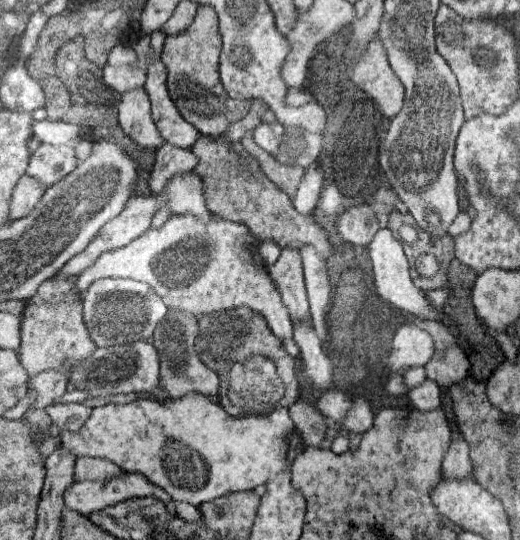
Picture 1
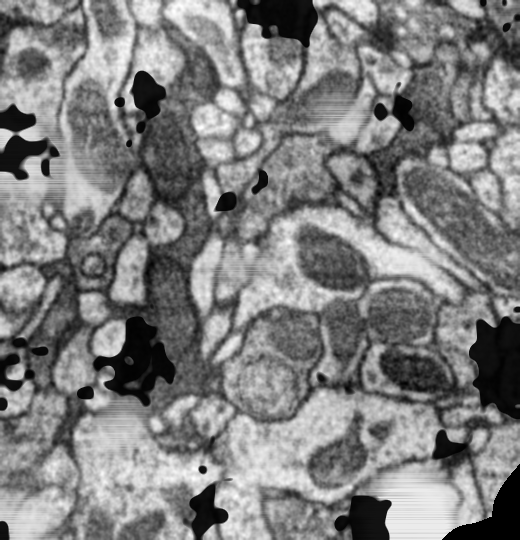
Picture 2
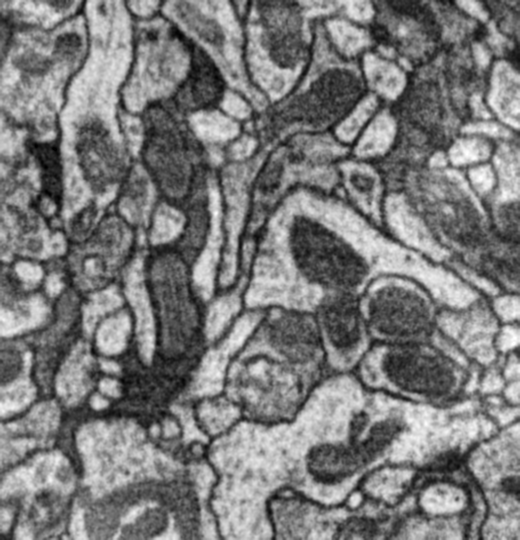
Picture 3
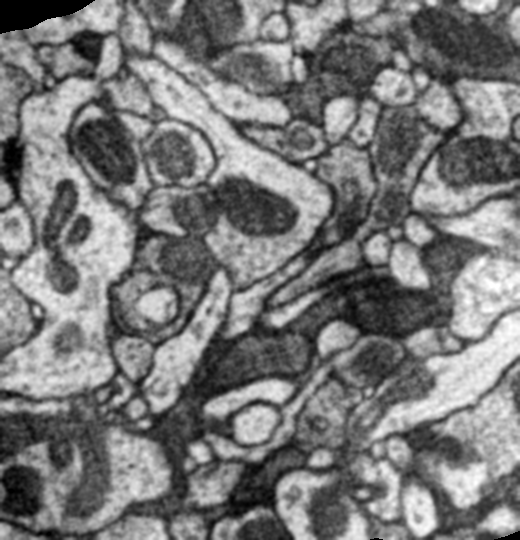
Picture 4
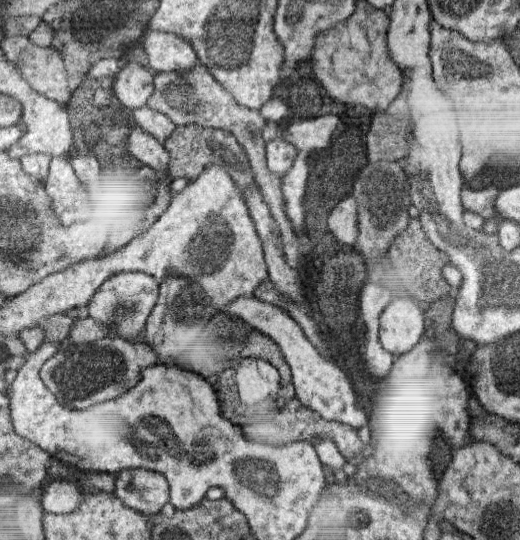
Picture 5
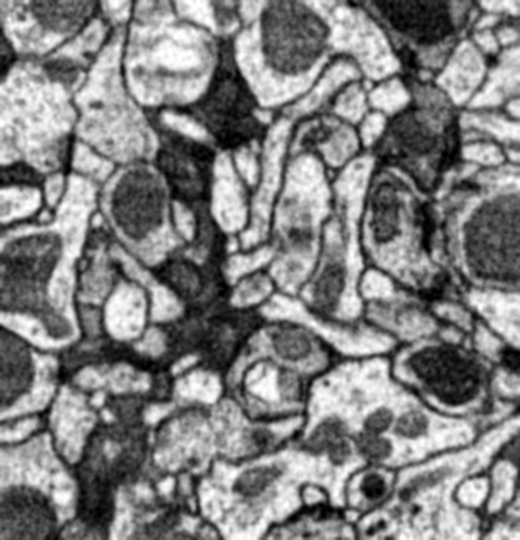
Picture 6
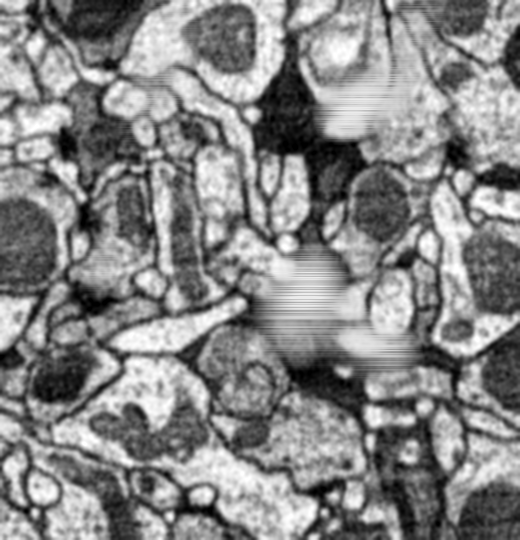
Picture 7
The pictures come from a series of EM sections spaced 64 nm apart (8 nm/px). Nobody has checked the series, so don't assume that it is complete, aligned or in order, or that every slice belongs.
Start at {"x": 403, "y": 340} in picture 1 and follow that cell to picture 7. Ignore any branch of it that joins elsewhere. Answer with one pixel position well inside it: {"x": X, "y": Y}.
{"x": 392, "y": 310}

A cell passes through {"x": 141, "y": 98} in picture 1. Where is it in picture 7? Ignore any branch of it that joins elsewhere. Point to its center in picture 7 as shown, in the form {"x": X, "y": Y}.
{"x": 179, "y": 224}

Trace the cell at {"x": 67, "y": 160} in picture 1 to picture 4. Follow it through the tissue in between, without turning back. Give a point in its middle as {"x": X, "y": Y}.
{"x": 307, "y": 27}

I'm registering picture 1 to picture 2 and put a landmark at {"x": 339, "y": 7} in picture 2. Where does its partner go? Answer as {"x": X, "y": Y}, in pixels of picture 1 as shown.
{"x": 180, "y": 7}

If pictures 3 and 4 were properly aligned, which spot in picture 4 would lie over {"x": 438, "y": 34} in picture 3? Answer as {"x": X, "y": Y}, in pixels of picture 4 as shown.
{"x": 420, "y": 21}

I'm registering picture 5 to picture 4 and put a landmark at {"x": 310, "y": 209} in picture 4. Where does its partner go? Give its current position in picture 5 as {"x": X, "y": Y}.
{"x": 220, "y": 202}

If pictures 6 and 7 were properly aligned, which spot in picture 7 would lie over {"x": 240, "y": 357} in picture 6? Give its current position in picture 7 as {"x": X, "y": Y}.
{"x": 279, "y": 357}

